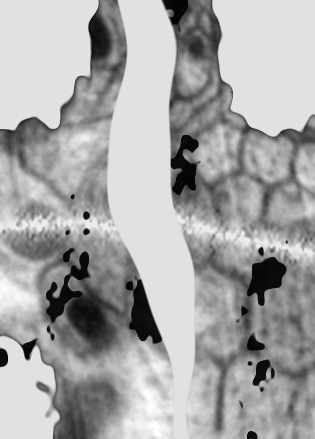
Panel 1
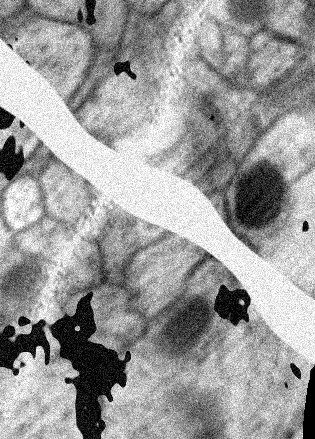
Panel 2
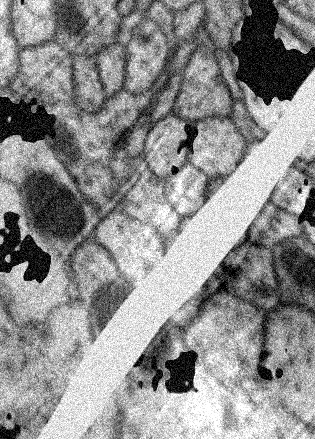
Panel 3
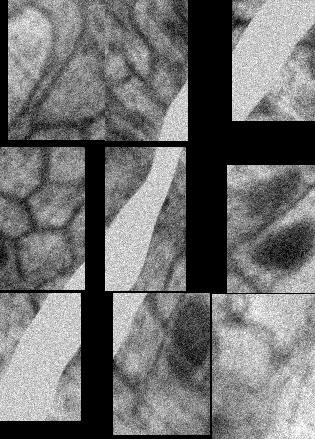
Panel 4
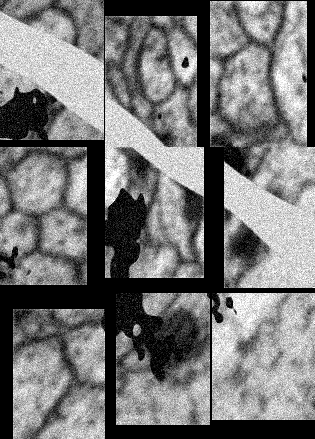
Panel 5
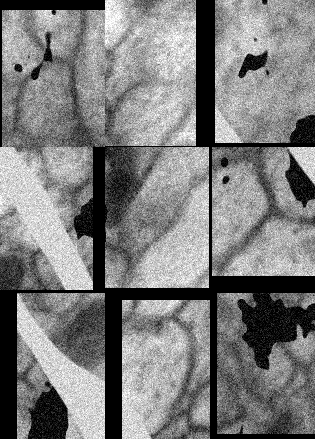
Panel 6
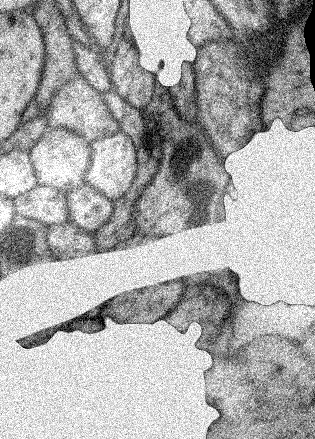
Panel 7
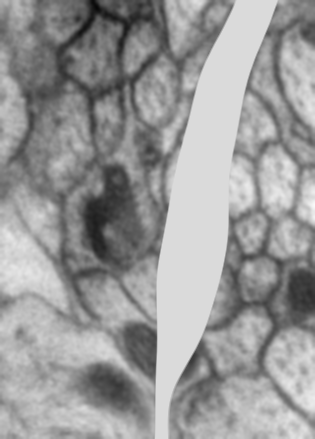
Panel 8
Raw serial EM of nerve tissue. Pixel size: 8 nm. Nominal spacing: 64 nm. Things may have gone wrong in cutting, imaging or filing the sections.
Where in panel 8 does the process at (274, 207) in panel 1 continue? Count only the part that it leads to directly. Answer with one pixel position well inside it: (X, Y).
(285, 241)

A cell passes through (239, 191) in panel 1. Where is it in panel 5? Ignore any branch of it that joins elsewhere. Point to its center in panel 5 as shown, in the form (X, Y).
(68, 236)

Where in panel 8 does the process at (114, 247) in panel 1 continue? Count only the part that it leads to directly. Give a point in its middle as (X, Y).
(150, 284)

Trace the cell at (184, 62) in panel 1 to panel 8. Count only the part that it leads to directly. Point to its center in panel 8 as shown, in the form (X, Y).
(155, 94)

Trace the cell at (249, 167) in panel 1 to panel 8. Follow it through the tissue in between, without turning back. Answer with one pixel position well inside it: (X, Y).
(276, 177)

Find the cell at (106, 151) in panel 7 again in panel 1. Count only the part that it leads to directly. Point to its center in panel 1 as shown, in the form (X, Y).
(213, 151)

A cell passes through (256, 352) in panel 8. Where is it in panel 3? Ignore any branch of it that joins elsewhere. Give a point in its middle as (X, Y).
(223, 340)

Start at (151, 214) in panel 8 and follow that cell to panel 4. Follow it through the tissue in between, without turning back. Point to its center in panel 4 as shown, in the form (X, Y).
(264, 186)

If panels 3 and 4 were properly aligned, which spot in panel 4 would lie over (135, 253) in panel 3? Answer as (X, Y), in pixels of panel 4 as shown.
(153, 271)

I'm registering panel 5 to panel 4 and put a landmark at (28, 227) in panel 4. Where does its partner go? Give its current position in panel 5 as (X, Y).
(34, 245)

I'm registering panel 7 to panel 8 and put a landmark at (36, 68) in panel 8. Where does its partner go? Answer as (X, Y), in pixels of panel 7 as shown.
(260, 59)

